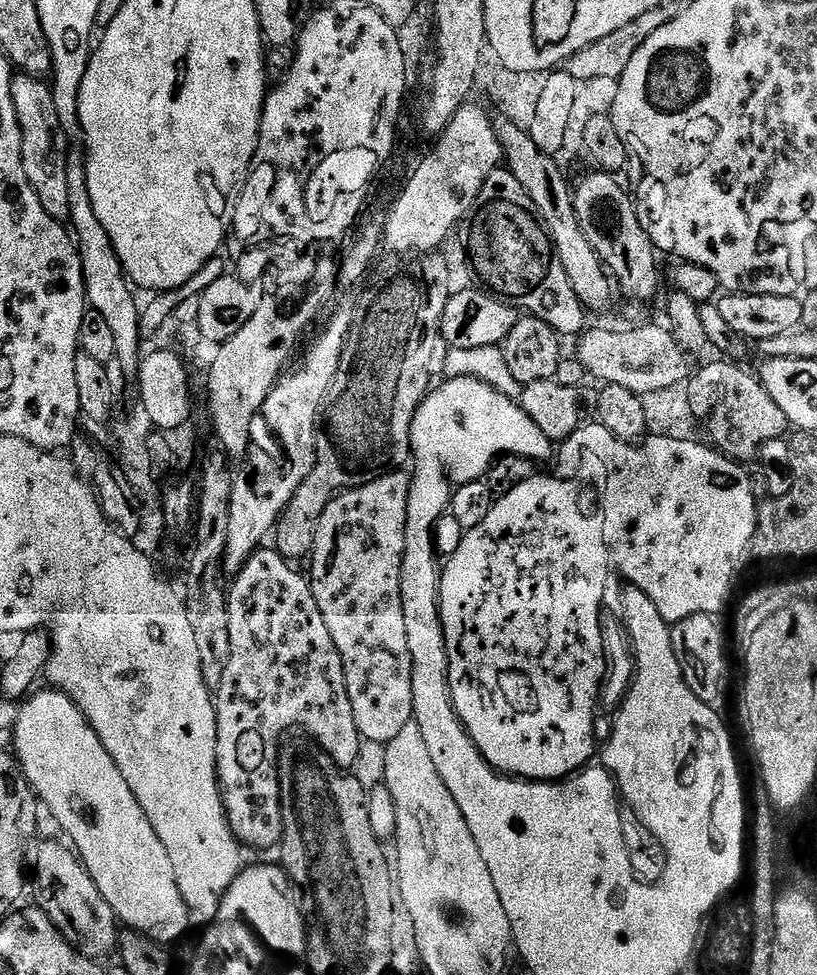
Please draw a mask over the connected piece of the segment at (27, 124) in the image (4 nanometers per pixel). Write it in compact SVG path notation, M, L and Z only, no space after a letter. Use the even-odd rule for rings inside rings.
M16 74L12 77L12 97L18 126L22 130L22 166L26 170L26 178L30 178L30 186L34 186L38 202L42 202L42 210L46 210L50 218L67 221L70 214L69 182L66 178L67 142L62 134L52 89L44 80Z

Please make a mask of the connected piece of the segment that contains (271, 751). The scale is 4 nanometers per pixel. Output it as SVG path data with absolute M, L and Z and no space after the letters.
M264 546L259 552L246 561L244 569L234 577L228 594L228 617L230 618L230 658L226 666L226 674L222 674L220 687L215 689L216 721L218 722L218 742L216 743L216 781L220 783L220 797L226 810L226 818L230 830L241 845L252 848L272 848L279 845L284 836L282 822L282 806L280 805L280 750L285 739L284 732L291 728L301 728L319 744L324 753L339 767L345 770L355 769L356 759L360 756L360 731L354 722L354 706L350 706L350 694L346 690L346 674L342 670L342 654L338 654L338 646L334 646L334 638L330 638L330 630L326 626L326 618L322 618L322 610L318 610L318 602L312 593L312 586L307 575L299 576L293 565L285 560L275 547Z

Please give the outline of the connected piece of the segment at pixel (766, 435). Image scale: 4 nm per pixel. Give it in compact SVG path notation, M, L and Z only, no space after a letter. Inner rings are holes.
M724 362L728 364L708 364L705 368L695 369L694 375L687 381L690 396L690 410L693 419L702 424L708 436L728 456L736 460L756 460L758 453L764 445L772 440L780 440L784 431L789 431L790 425L786 414L782 412L782 406L766 394L759 377L747 372L746 367L736 362Z

